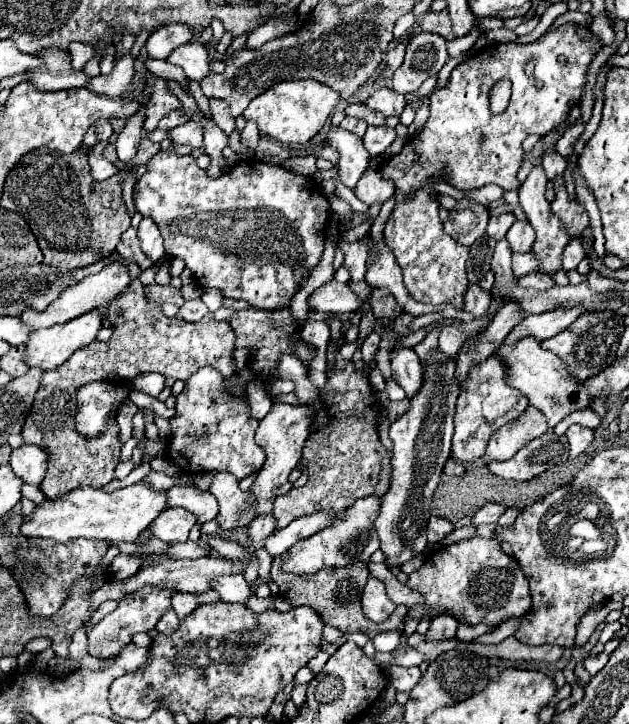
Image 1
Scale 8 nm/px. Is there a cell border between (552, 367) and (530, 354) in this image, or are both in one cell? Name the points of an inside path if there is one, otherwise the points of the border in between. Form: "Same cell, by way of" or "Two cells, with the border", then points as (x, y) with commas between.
Same cell, by way of (541, 363)

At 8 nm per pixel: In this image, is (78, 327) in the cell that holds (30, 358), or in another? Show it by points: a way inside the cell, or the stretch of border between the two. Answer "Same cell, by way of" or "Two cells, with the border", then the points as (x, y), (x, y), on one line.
Same cell, by way of (56, 343)

